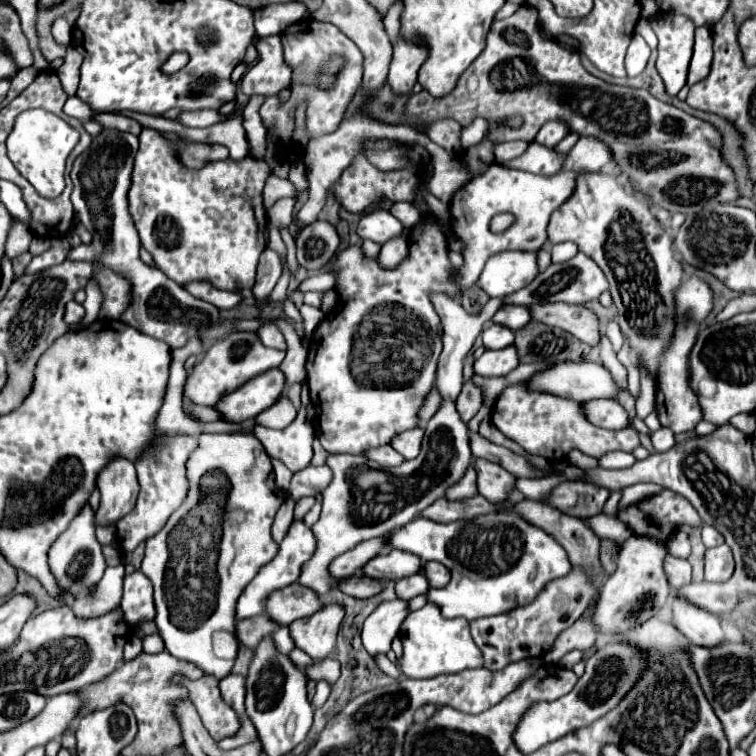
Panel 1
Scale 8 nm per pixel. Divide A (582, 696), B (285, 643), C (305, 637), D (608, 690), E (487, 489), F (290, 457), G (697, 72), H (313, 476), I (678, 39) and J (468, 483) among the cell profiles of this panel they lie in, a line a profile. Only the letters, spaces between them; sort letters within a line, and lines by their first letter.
A D
B
C
E
F
G
H
I
J

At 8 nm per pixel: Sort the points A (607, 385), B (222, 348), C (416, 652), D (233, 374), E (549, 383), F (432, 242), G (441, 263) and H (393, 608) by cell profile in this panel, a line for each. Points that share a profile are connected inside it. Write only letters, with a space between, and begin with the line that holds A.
A E
B D
C
F G
H

